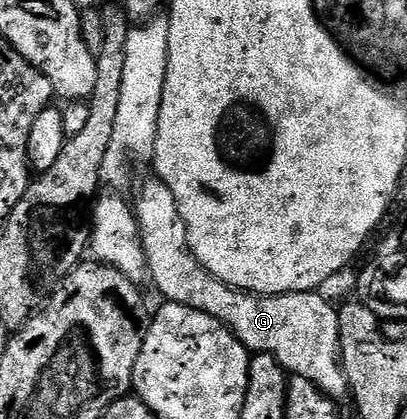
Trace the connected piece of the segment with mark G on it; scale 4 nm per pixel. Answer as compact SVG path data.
M150 179L140 186L136 201L133 202L133 211L135 220L139 223L139 237L147 258L149 280L150 283L155 283L156 290L164 296L162 299L172 304L189 306L193 310L201 310L217 318L217 322L224 324L247 347L248 352L273 354L273 358L277 358L277 362L281 362L283 369L291 376L309 378L309 382L313 382L313 386L320 388L330 400L346 401L349 389L343 368L339 364L339 314L336 305L331 305L319 290L280 296L257 296L230 288L225 282L213 278L213 274L209 274L209 270L205 270L191 253L191 247L187 244L185 218L181 218L181 210L177 210L173 190L169 190L163 180Z

